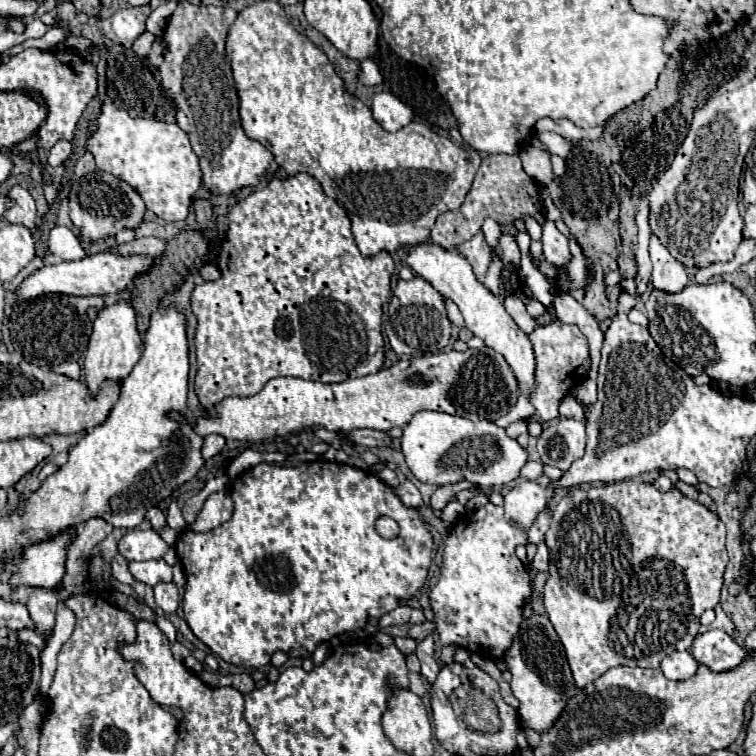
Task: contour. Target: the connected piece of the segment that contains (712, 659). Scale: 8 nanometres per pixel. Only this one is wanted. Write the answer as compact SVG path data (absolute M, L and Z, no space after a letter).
M708 630L696 636L692 656L712 672L728 672L744 662L746 652L724 630Z

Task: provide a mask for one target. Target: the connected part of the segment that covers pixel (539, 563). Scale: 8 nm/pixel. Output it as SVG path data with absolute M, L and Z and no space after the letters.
M544 542L538 544L538 552L536 552L534 560L532 560L532 568L536 572L546 572L548 570L548 548L546 548Z

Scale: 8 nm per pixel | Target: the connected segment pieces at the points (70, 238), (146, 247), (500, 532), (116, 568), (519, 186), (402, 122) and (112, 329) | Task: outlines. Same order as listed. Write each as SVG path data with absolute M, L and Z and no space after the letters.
M56 226L50 232L48 238L48 252L56 258L56 260L82 260L86 256L86 252L82 250L78 238L74 236L72 230Z
M154 236L136 238L128 244L112 248L112 252L118 252L118 254L148 254L148 256L160 256L164 250L166 250L166 240L154 238Z
M488 502L486 506L478 508L476 512L464 514L448 534L442 552L442 566L440 578L436 586L430 590L430 606L434 612L436 630L440 634L442 646L460 646L468 652L482 654L484 658L498 660L512 644L512 638L520 630L522 622L522 608L532 594L532 580L526 566L516 556L516 546L528 544L528 536L524 530L512 526L504 518L504 508Z
M116 554L110 566L112 566L110 572L112 572L112 576L114 576L118 582L122 582L122 584L134 584L134 578L132 578L132 574L130 574L130 570L128 570L128 562L126 562L124 556Z
M486 154L482 156L482 164L474 176L464 204L458 210L440 214L432 228L432 234L438 234L438 238L448 238L448 248L452 250L456 244L472 238L480 230L486 216L494 218L498 224L512 224L524 214L536 214L538 220L544 220L536 182L522 170L518 154Z
M380 92L374 96L372 114L376 122L388 132L396 132L412 120L412 110L390 92Z
M116 302L112 306L106 306L104 310L100 310L100 314L94 322L94 332L90 336L86 362L84 362L88 394L92 398L96 398L106 380L122 382L124 378L128 378L128 374L132 372L132 368L140 360L142 348L144 348L142 336L136 330L136 316L134 316L134 308L130 304Z

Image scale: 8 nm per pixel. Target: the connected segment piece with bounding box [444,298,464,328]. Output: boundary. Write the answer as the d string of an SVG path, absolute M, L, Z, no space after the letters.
M444 298L444 304L446 304L446 310L448 310L450 322L454 322L458 328L464 328L464 320L462 320L462 314L460 314L458 306L450 298Z

